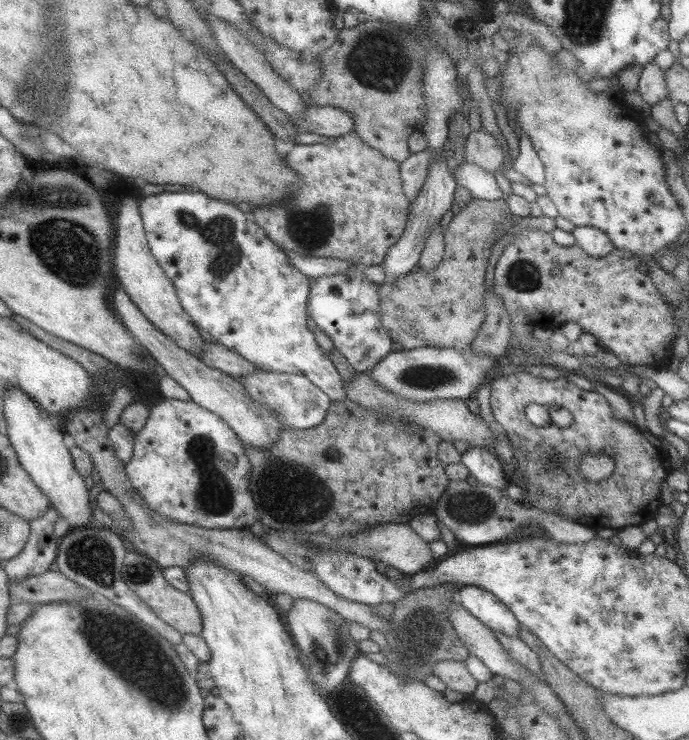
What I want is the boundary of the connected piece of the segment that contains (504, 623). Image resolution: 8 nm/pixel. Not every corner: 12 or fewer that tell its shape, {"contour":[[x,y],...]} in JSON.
{"contour":[[463,585],[458,603],[493,633],[521,624],[491,591]]}

